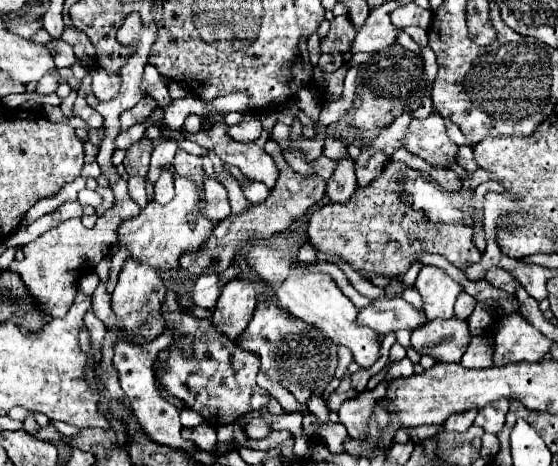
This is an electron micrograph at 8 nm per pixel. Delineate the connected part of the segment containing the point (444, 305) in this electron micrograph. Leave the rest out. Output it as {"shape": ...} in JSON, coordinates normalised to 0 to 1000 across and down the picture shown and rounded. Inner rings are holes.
{"shape":[[[783,571],[754,575],[744,605],[744,622],[758,639],[765,687],[812,682],[812,652],[819,635],[833,627],[833,618],[823,605],[815,605],[797,579]]]}

